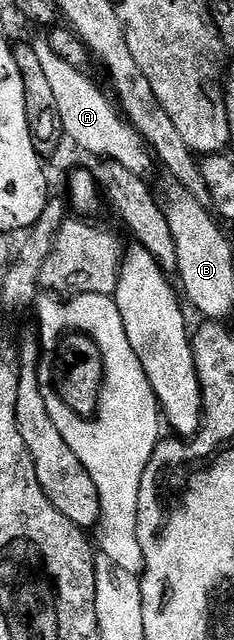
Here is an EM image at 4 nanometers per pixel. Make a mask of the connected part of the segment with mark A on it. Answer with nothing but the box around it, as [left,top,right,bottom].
[34,38,152,177]

